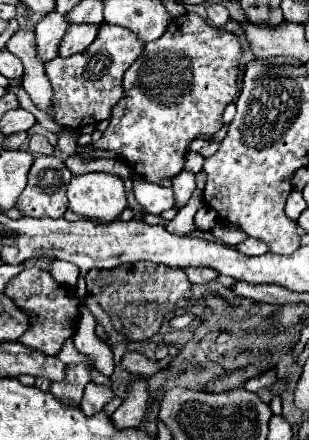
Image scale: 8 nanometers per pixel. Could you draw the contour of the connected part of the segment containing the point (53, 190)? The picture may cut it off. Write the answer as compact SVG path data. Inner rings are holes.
M39 156L29 172L25 194L17 200L17 210L23 216L63 218L67 210L67 186L71 172L57 156Z

